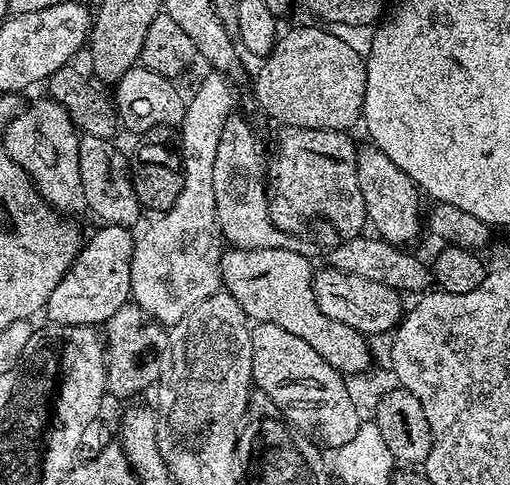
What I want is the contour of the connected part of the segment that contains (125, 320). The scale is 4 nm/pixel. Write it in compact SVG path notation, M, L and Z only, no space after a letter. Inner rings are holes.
M126 302L103 325L105 342L105 382L107 392L113 396L133 396L144 388L152 389L160 381L169 359L169 332L166 326L153 319L134 302Z

